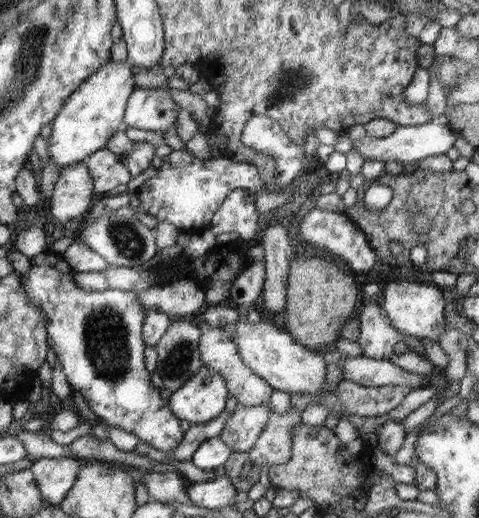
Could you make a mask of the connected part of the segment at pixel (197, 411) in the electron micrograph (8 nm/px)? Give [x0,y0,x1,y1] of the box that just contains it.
[169,364,228,424]

